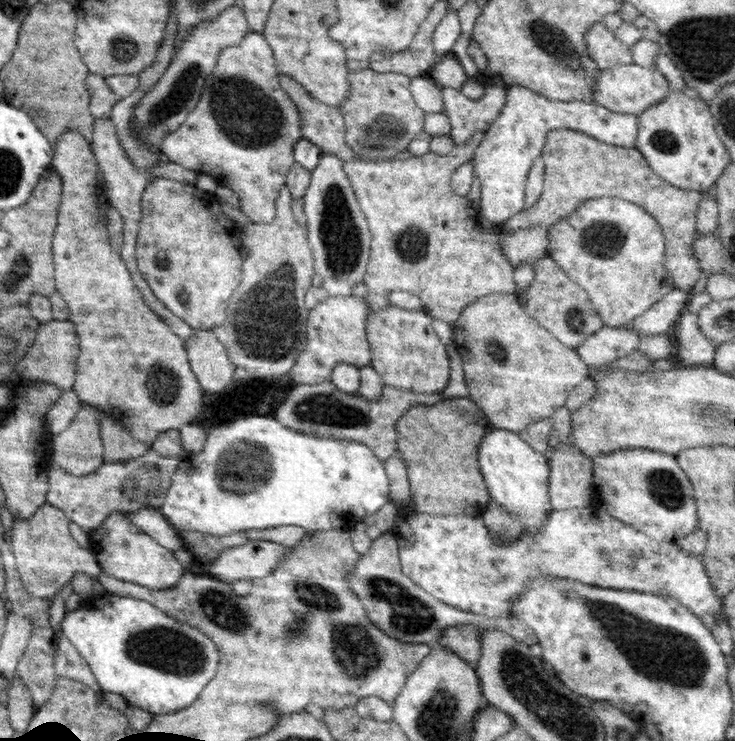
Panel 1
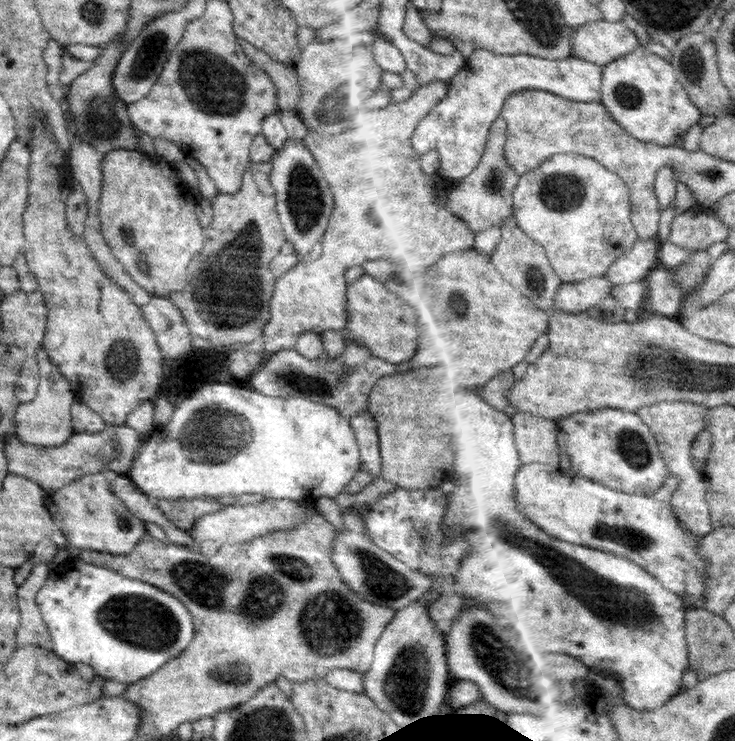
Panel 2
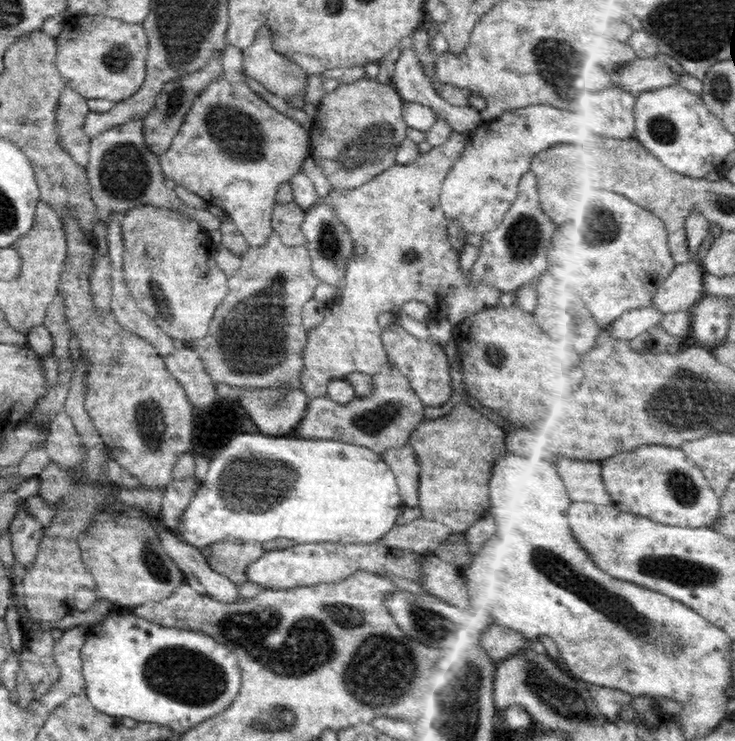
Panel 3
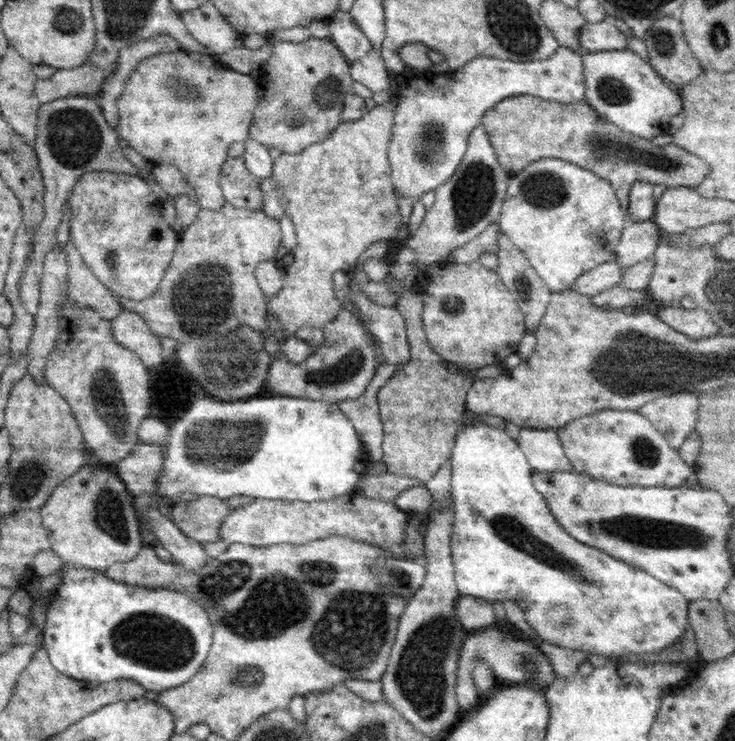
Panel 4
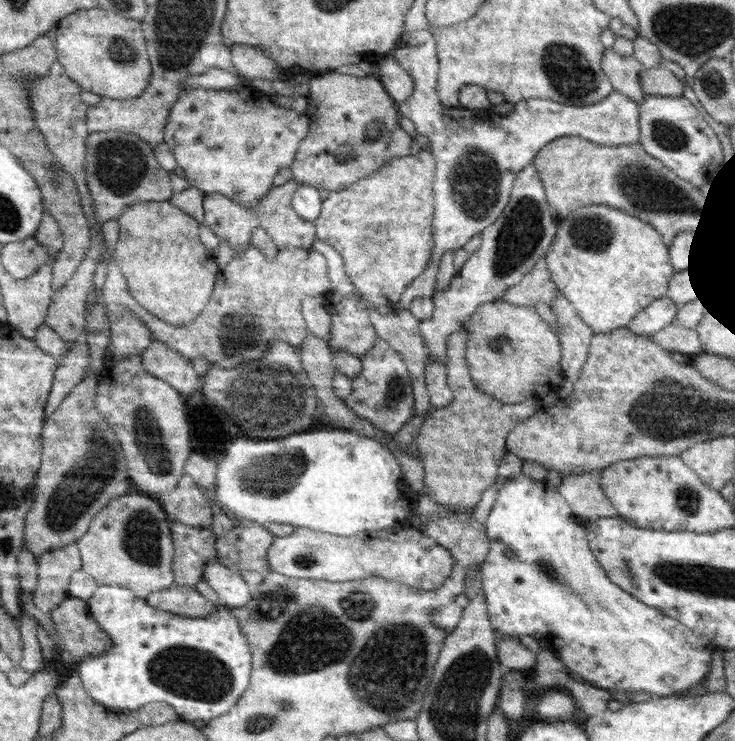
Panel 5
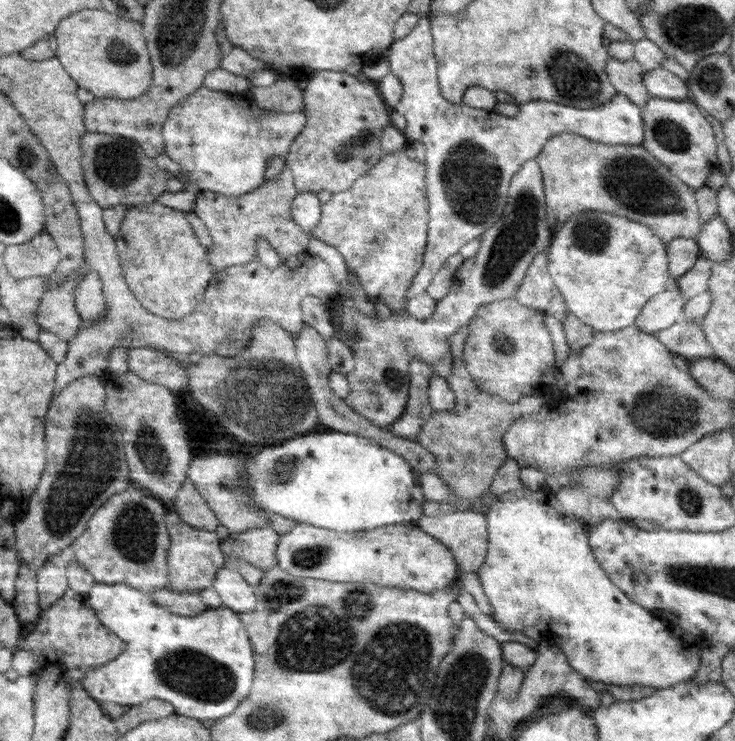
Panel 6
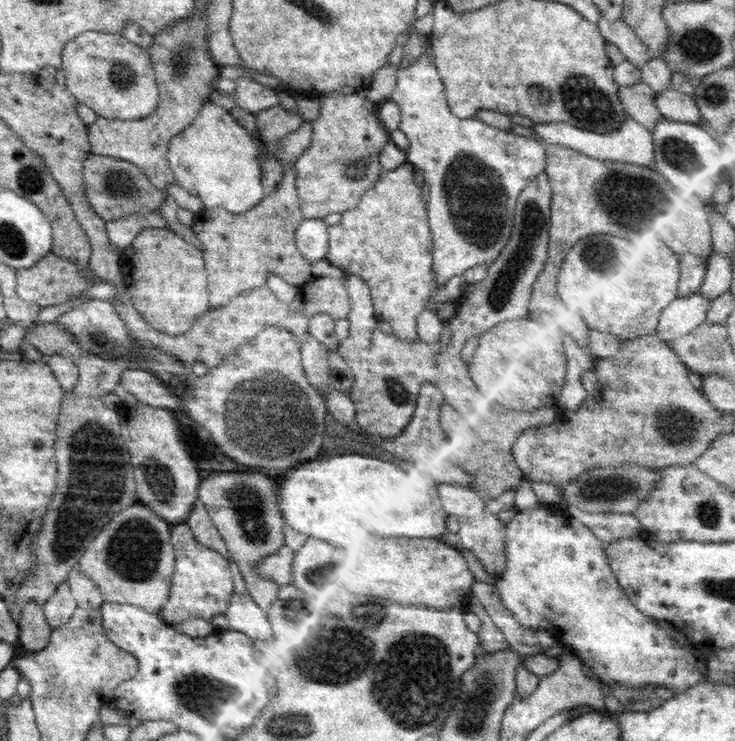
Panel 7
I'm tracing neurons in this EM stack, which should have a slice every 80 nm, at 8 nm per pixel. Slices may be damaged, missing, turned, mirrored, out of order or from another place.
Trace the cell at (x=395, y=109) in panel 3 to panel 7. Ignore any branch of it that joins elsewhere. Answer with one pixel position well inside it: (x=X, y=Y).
(x=344, y=162)

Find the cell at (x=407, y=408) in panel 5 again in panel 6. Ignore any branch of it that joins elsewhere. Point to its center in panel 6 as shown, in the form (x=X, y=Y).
(x=383, y=349)

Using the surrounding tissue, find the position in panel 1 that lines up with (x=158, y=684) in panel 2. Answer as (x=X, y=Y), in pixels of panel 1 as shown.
(x=191, y=715)

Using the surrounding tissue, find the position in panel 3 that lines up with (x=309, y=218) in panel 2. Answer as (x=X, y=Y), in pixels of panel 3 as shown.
(x=338, y=264)

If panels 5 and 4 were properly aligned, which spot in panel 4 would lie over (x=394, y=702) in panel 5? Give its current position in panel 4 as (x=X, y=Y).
(x=360, y=665)

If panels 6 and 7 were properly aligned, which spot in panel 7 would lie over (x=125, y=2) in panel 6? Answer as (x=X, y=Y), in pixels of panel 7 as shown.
(x=131, y=23)

